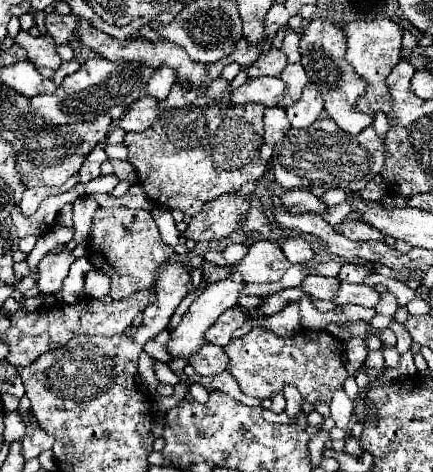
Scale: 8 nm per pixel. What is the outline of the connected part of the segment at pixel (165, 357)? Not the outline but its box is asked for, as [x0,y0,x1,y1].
[144,329,172,363]

